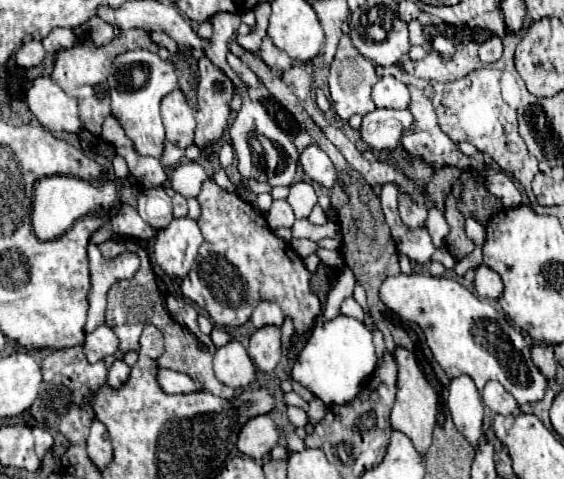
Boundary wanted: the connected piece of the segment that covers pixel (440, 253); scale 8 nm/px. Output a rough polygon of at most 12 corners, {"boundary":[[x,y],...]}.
{"boundary":[[444,247],[434,251],[432,261],[440,261],[446,269],[456,265],[456,259]]}

